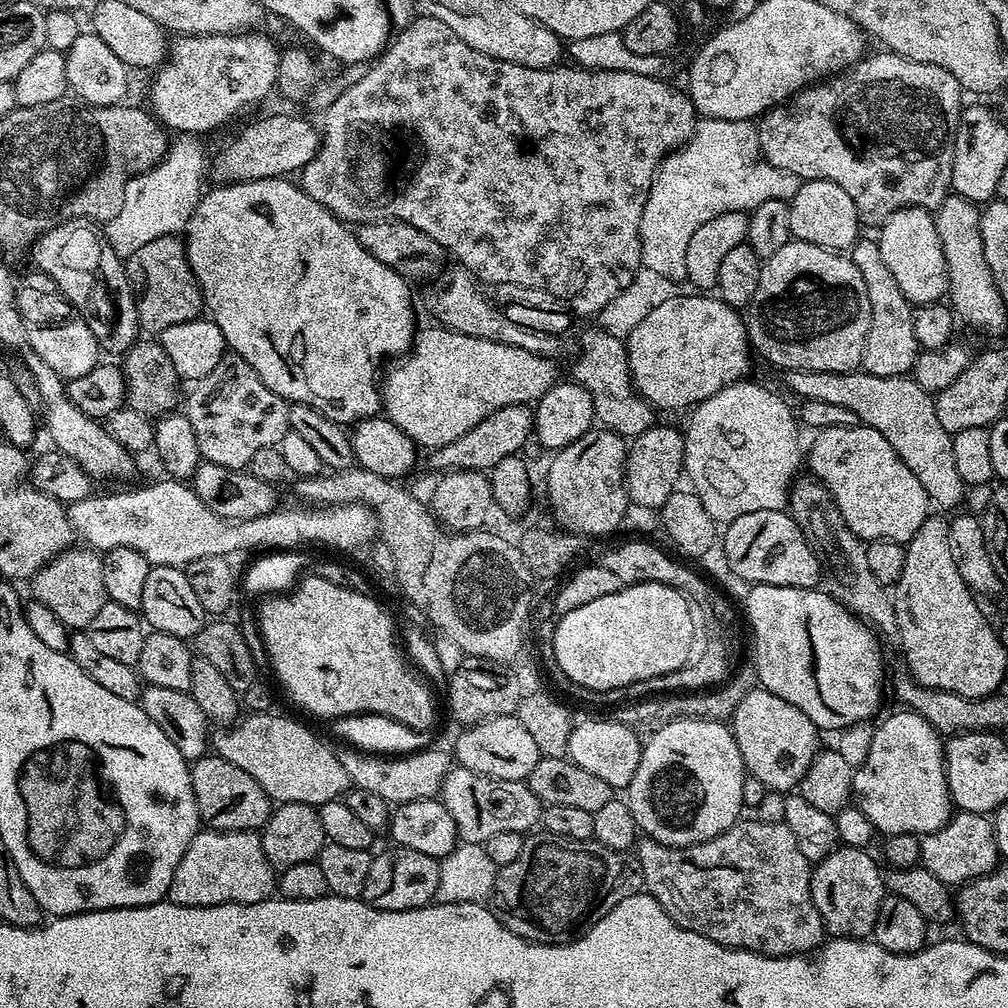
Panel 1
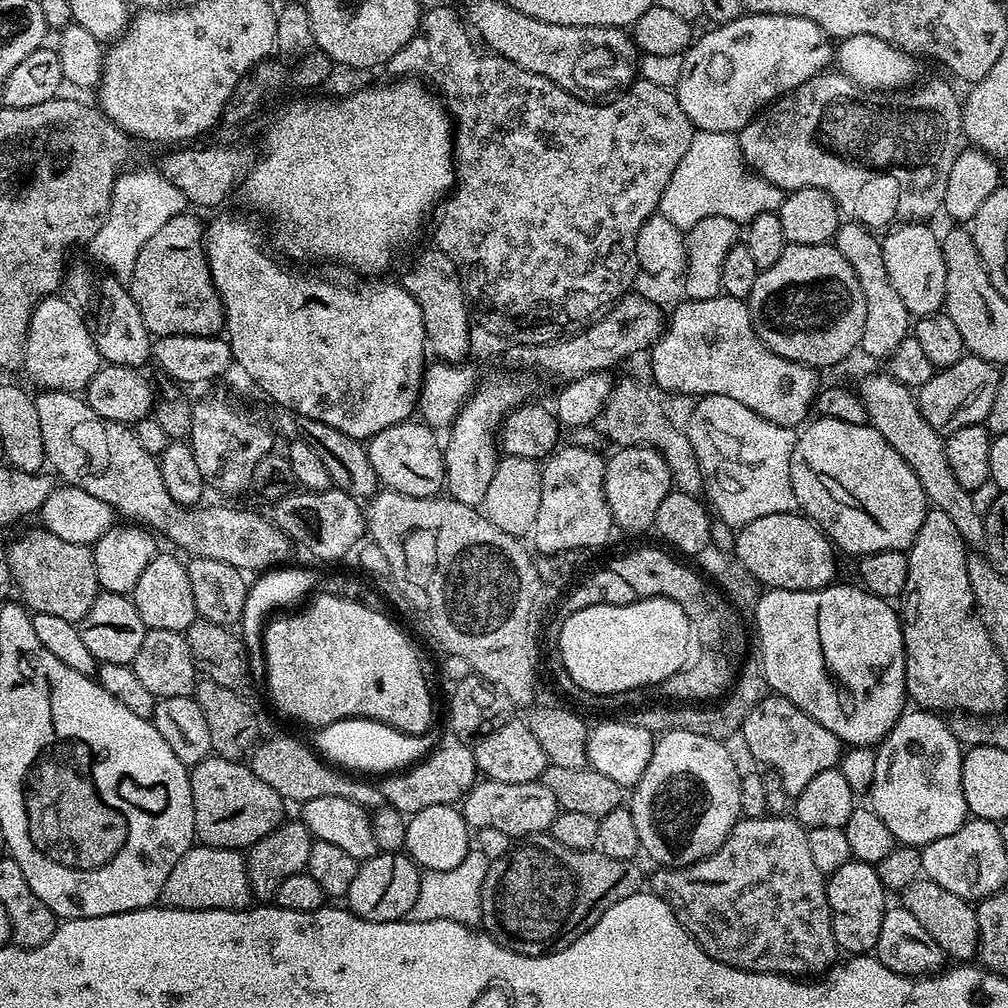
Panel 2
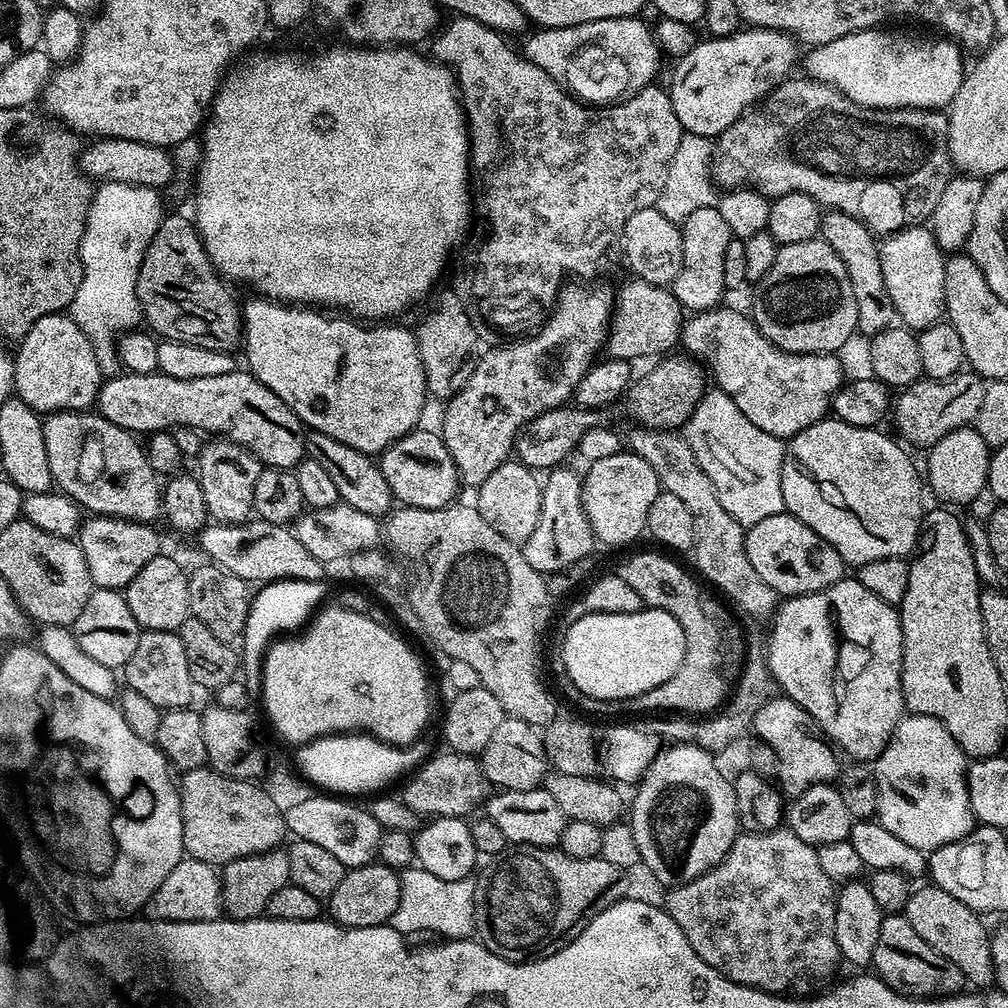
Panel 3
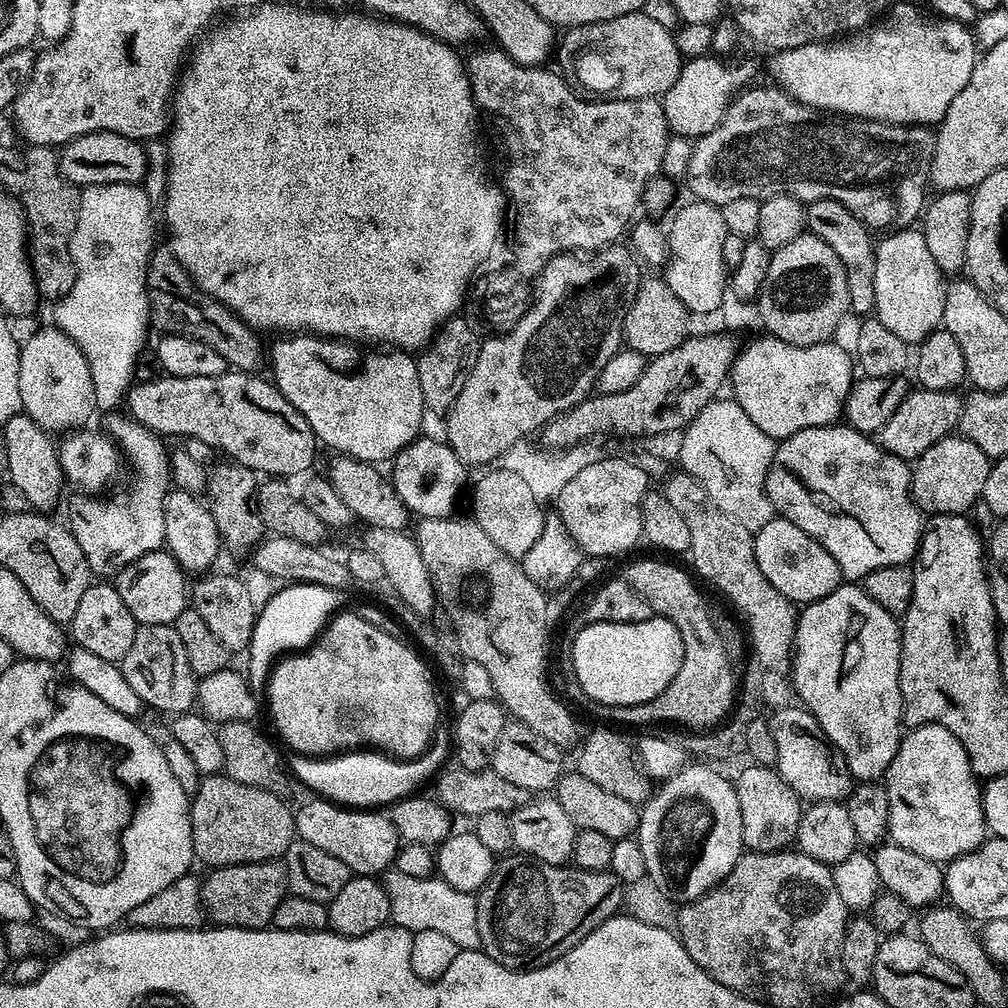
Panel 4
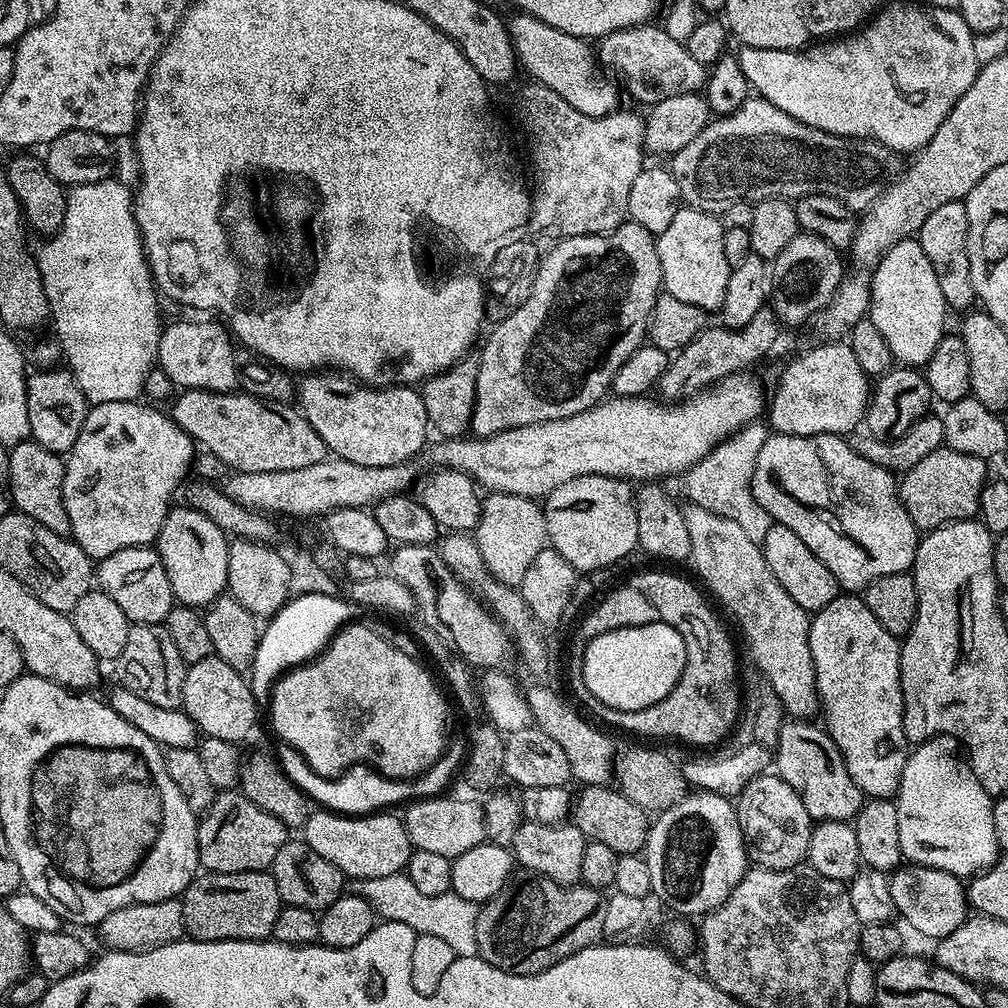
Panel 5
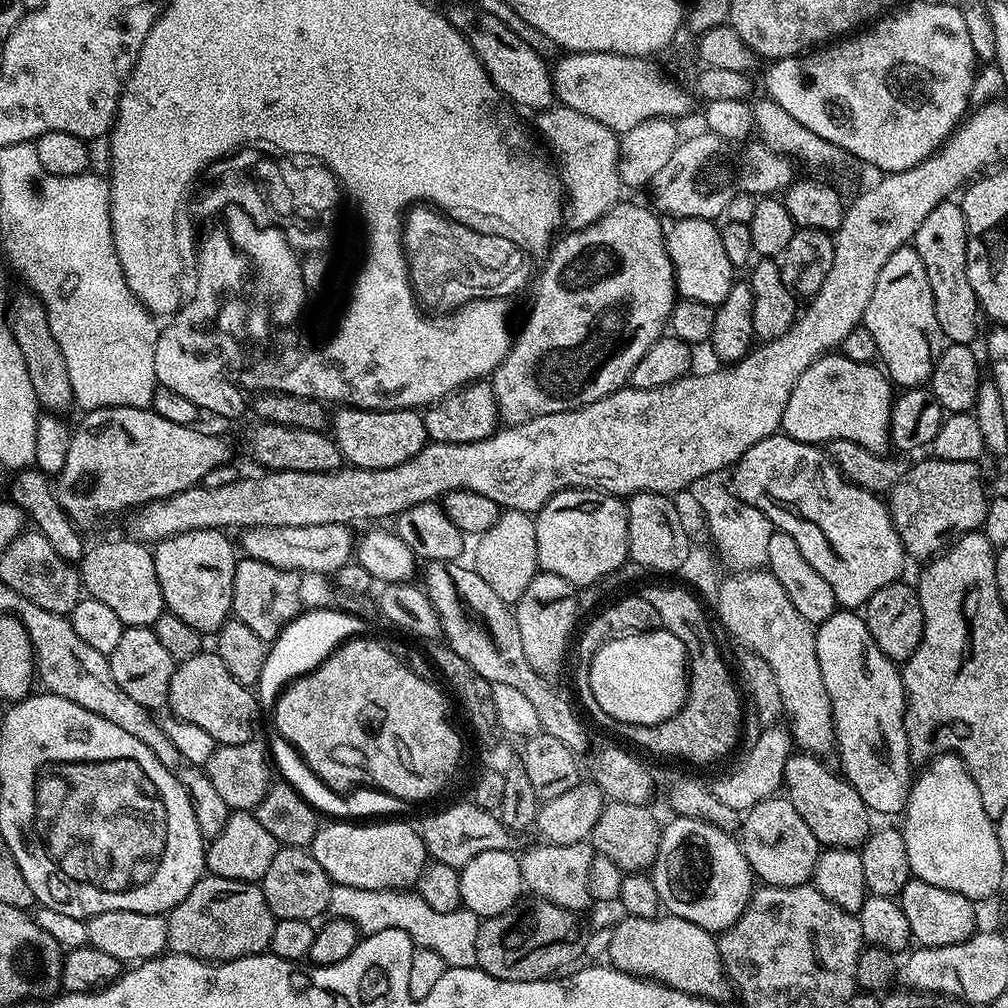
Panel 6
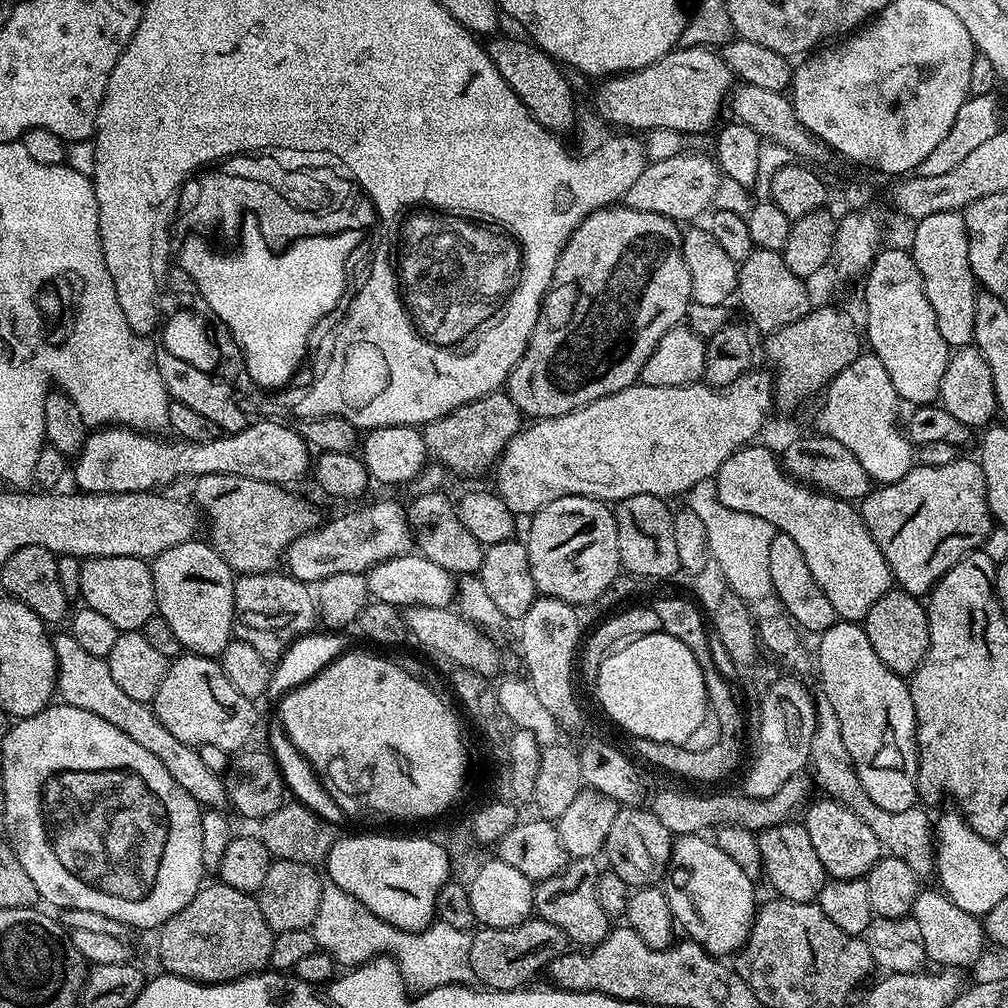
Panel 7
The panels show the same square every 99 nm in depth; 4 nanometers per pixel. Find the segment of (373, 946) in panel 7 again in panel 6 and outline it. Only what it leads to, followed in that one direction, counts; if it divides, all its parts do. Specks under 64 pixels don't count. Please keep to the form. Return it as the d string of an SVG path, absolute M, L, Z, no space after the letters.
M334 890L330 894L328 912L337 920L348 920L361 934L381 932L382 930L406 930L410 934L413 945L429 948L437 952L448 968L475 968L476 943L481 917L466 907L456 912L439 912L426 906L422 898L412 890L392 890L387 893L388 912L380 912L384 908L381 893L363 890Z

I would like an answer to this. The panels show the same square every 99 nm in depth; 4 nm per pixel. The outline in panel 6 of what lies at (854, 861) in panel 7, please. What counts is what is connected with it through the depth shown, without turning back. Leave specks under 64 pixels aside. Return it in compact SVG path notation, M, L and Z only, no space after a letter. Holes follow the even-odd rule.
M797 751L786 762L783 787L786 799L802 814L802 822L810 826L810 834L822 846L859 849L868 838L870 813L866 802L839 771L831 772L825 761L810 752ZM788 788L788 792L787 792Z

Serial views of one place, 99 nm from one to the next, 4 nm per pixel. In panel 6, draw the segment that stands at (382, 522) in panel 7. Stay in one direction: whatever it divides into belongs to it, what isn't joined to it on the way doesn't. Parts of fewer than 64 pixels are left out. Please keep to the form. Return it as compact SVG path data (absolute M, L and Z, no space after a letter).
M327 524L326 526L258 526L245 528L239 533L238 548L249 560L266 562L282 570L328 576L335 574L343 564L354 556L353 529L346 524Z

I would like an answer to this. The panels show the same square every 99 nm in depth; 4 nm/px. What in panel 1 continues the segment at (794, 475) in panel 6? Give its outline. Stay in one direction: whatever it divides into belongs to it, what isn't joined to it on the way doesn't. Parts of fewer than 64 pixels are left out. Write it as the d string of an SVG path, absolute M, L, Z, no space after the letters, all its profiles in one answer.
M867 426L822 428L815 436L812 449L806 452L806 464L812 467L811 475L826 485L849 530L865 542L889 540L907 545L930 515L930 501L922 482L898 458L894 446Z

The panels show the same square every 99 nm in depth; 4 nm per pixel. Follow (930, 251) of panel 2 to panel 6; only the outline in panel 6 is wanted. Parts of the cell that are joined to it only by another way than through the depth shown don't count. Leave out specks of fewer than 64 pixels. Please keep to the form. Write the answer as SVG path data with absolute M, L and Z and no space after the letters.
M915 247L899 248L886 258L886 266L878 270L878 282L874 282L874 294L866 306L862 326L870 330L879 363L893 385L918 388L931 381L936 359L944 351L946 341L942 326L938 326L938 314L934 314L930 278L926 278L926 266Z

